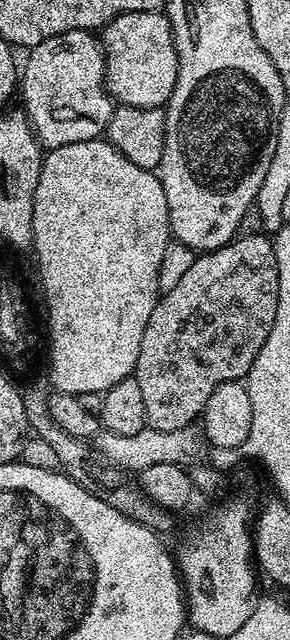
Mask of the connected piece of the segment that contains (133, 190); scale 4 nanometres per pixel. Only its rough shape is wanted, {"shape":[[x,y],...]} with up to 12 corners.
{"shape":[[107,139],[41,159],[50,384],[133,375],[166,190]]}

